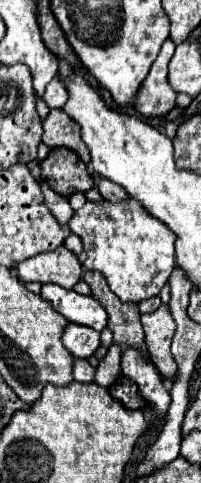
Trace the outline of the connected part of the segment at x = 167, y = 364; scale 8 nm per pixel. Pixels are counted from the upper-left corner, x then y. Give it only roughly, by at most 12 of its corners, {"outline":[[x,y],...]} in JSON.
{"outline":[[163,303],[141,315],[149,359],[163,377],[175,377],[169,353],[175,321]]}

